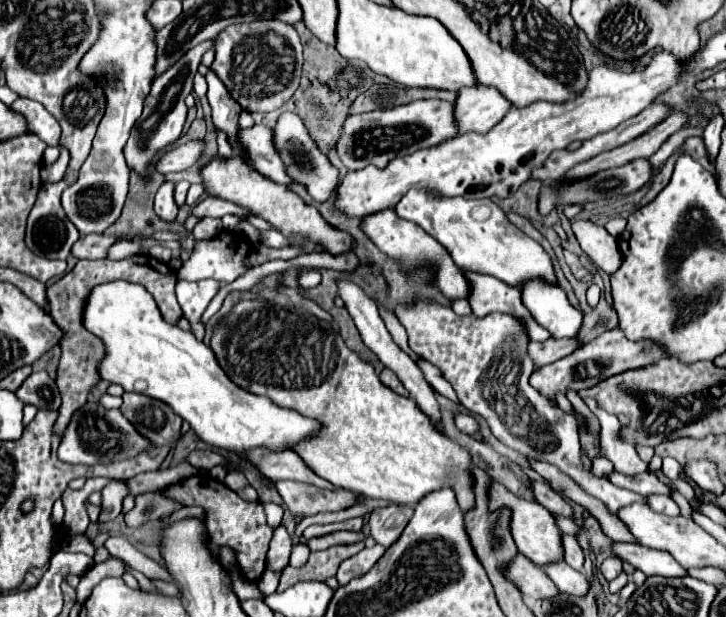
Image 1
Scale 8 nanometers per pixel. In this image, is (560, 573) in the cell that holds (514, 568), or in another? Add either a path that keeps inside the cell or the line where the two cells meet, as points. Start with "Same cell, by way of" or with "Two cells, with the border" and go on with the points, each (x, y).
Two cells, with the border (544, 568), (546, 575), (550, 577), (550, 579), (556, 584), (559, 594)

